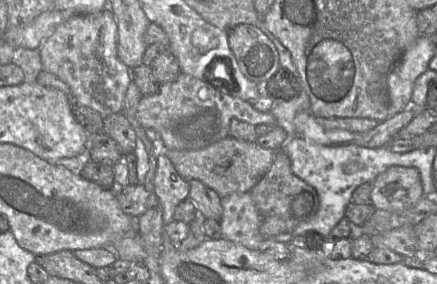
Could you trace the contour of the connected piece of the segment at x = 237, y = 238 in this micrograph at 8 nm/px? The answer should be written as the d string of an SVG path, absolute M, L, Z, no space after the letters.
M233 193L221 198L223 213L220 220L222 238L257 250L264 238L260 234L262 214L258 211L252 199L251 193Z

